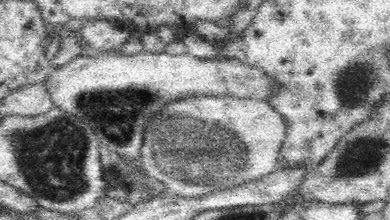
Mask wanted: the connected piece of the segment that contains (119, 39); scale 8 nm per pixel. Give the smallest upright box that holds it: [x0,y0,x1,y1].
[76,20,131,53]

